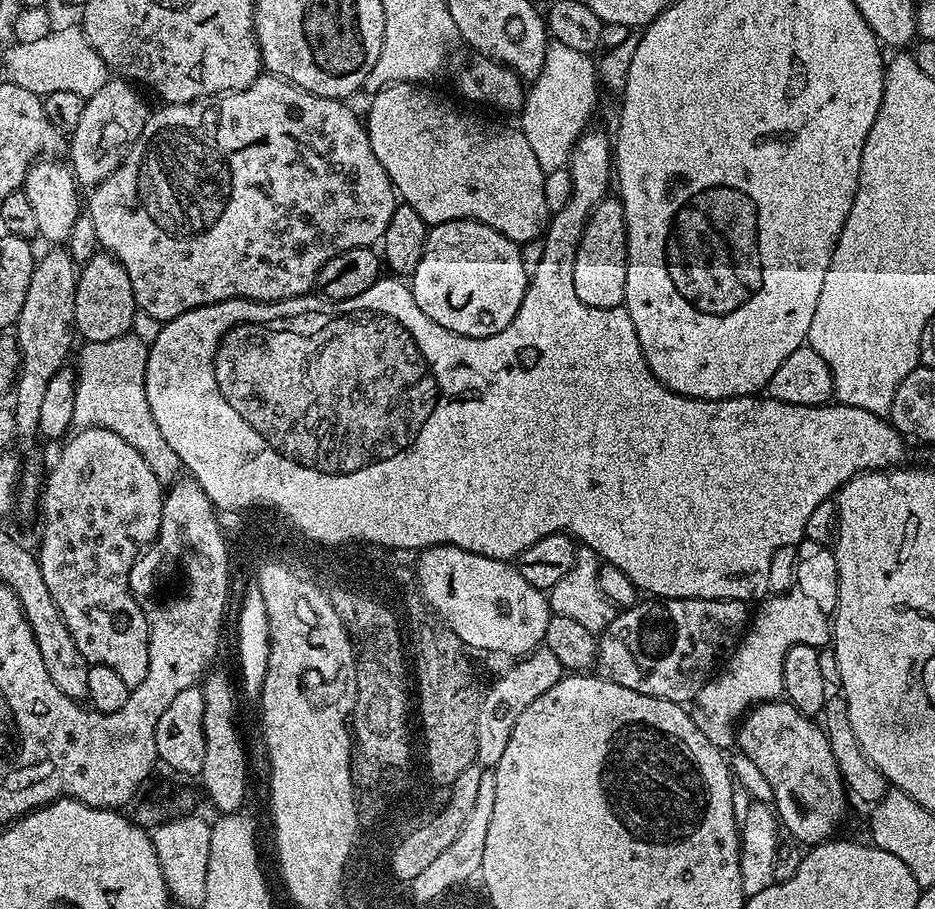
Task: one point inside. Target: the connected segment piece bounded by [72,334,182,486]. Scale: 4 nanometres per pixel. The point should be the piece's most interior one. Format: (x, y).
(110, 376)

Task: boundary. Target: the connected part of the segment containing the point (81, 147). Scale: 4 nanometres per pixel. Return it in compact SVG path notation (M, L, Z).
M109 78L106 85L98 90L98 93L87 97L84 103L81 121L76 125L75 130L70 133L70 158L69 165L75 174L77 183L84 188L93 188L104 181L117 168L123 159L123 154L131 147L138 134L145 128L145 123L150 115L150 108L147 108L143 98L138 94L139 89L123 78Z

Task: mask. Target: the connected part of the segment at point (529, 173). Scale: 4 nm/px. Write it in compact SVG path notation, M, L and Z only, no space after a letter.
M392 84L382 88L371 97L372 105L366 115L370 146L374 146L374 154L378 154L378 162L382 162L399 199L414 206L430 226L451 220L477 220L498 230L517 246L538 239L550 219L544 189L546 173L538 166L538 158L534 158L534 150L530 150L524 133L516 126L507 128L492 120L467 116L422 89L414 84Z

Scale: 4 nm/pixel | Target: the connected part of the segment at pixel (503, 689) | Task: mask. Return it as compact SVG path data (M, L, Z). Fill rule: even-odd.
M539 647L534 652L529 652L527 656L517 659L513 668L508 668L489 688L483 689L486 698L487 710L483 711L478 723L478 750L475 767L495 769L498 758L506 751L507 744L510 743L510 734L514 734L514 722L522 718L522 710L534 702L534 698L542 698L550 686L554 686L566 675L566 669L554 654L546 647Z

